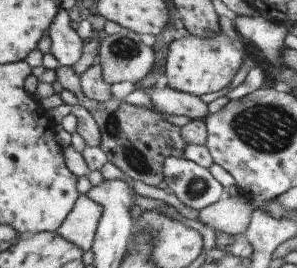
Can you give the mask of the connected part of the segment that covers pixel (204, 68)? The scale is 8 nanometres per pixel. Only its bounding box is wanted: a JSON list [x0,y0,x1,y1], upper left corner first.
[165,32,247,96]

